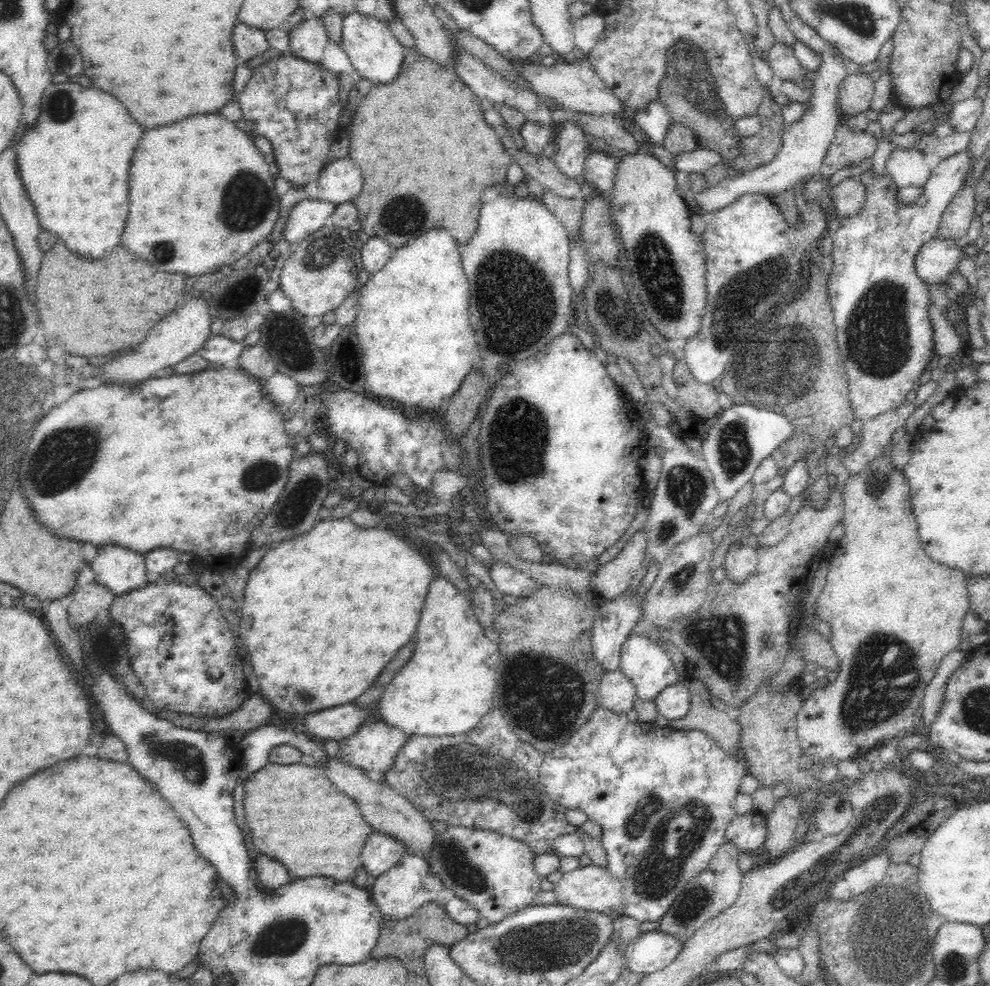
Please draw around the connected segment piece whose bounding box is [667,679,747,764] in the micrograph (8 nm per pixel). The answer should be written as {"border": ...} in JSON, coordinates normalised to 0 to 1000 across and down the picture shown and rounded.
{"border":[[[691,689],[697,705],[697,716],[693,726],[676,732],[675,738],[683,740],[686,737],[694,740],[706,740],[721,751],[731,764],[741,772],[755,773],[748,761],[749,735],[743,730],[736,730],[735,724],[717,715],[718,707],[714,698],[705,690]]]}

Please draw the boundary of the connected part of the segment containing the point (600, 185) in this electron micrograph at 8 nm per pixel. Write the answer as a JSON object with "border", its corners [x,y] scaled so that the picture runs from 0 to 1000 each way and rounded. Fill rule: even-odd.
{"border":[[[597,151],[592,158],[587,181],[593,181],[604,195],[614,199],[620,191],[622,172],[624,172],[624,162],[612,154]]]}

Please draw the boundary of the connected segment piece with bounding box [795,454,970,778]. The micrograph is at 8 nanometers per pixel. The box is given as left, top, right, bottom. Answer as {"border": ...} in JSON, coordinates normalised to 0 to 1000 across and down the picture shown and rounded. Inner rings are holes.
{"border":[[[889,460],[873,479],[861,481],[851,495],[854,543],[839,555],[834,591],[823,617],[829,631],[837,634],[837,652],[845,667],[845,683],[842,691],[831,699],[821,697],[812,704],[803,726],[808,759],[811,766],[820,768],[817,781],[825,789],[835,778],[865,771],[909,742],[927,740],[931,710],[947,673],[975,652],[972,633],[980,621],[977,585],[970,578],[941,570],[929,556],[919,509],[915,509],[919,495],[913,487],[912,478],[905,477],[898,465]],[[885,649],[913,653],[879,653]]]}

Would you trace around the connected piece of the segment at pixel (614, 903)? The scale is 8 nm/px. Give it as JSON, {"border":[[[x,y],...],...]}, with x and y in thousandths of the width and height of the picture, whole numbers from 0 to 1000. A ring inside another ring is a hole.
{"border":[[[594,876],[573,884],[560,897],[563,915],[578,921],[606,925],[618,932],[624,931],[629,923],[629,900],[612,878]]]}

